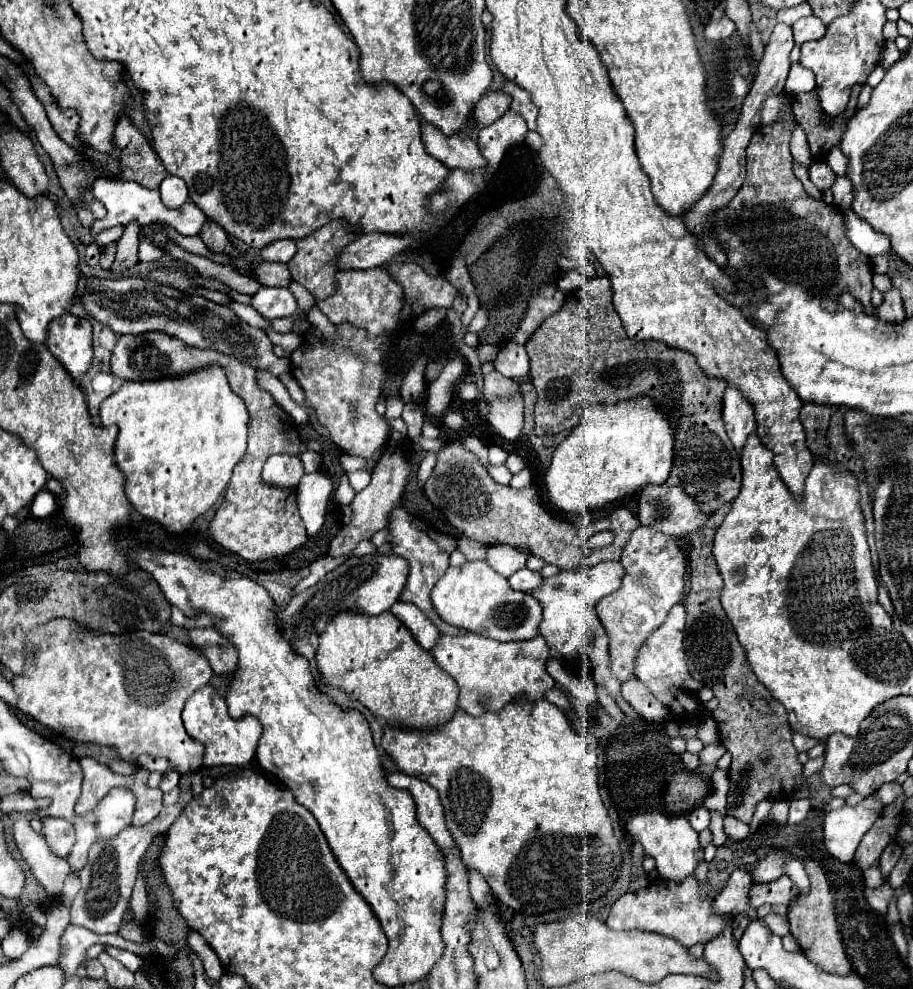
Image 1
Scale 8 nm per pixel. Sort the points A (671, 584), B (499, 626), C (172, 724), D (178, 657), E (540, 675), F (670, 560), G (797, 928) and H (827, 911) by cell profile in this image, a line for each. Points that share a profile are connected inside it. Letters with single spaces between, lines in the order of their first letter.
A F
B
C D
E
G H

